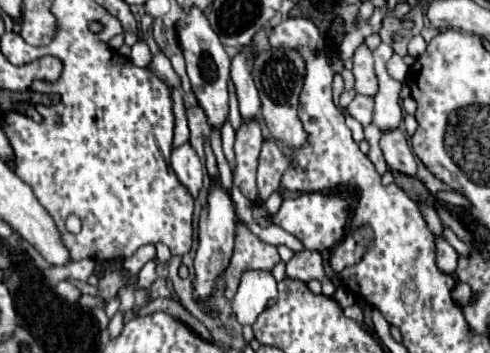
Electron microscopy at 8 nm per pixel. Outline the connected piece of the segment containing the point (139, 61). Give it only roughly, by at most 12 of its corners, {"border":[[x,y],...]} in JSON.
{"border":[[144,40],[132,46],[130,60],[136,66],[148,66],[152,54]]}

